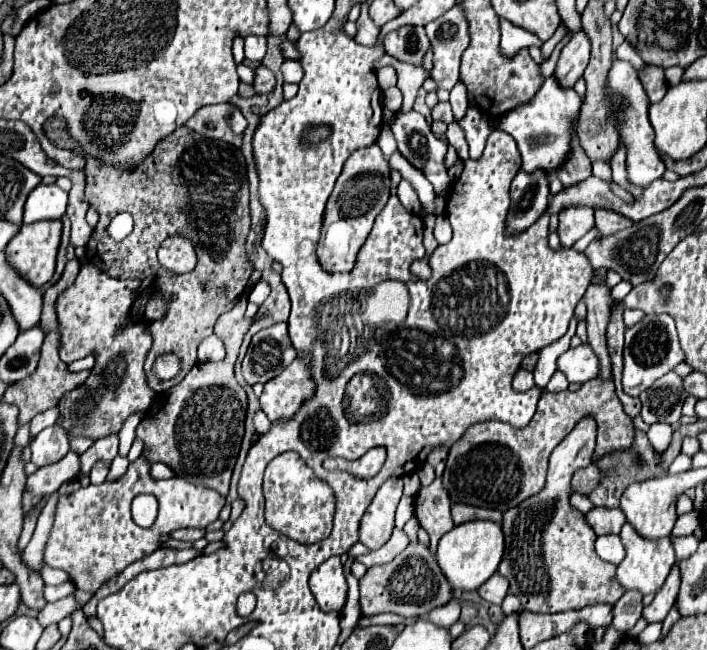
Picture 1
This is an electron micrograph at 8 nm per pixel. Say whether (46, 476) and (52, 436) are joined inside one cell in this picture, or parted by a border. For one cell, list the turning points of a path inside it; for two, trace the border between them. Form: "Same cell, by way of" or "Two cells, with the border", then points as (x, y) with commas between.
Two cells, with the border (39, 468), (58, 463), (70, 450)

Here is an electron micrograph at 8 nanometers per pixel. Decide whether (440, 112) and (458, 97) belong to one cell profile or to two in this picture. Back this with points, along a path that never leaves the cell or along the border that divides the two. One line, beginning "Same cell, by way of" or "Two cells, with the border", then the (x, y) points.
Two cells, with the border (448, 102), (451, 104), (454, 120)

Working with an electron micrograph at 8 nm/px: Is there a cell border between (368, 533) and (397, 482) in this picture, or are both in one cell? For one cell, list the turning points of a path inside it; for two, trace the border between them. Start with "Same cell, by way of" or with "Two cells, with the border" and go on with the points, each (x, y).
Same cell, by way of (387, 509)

